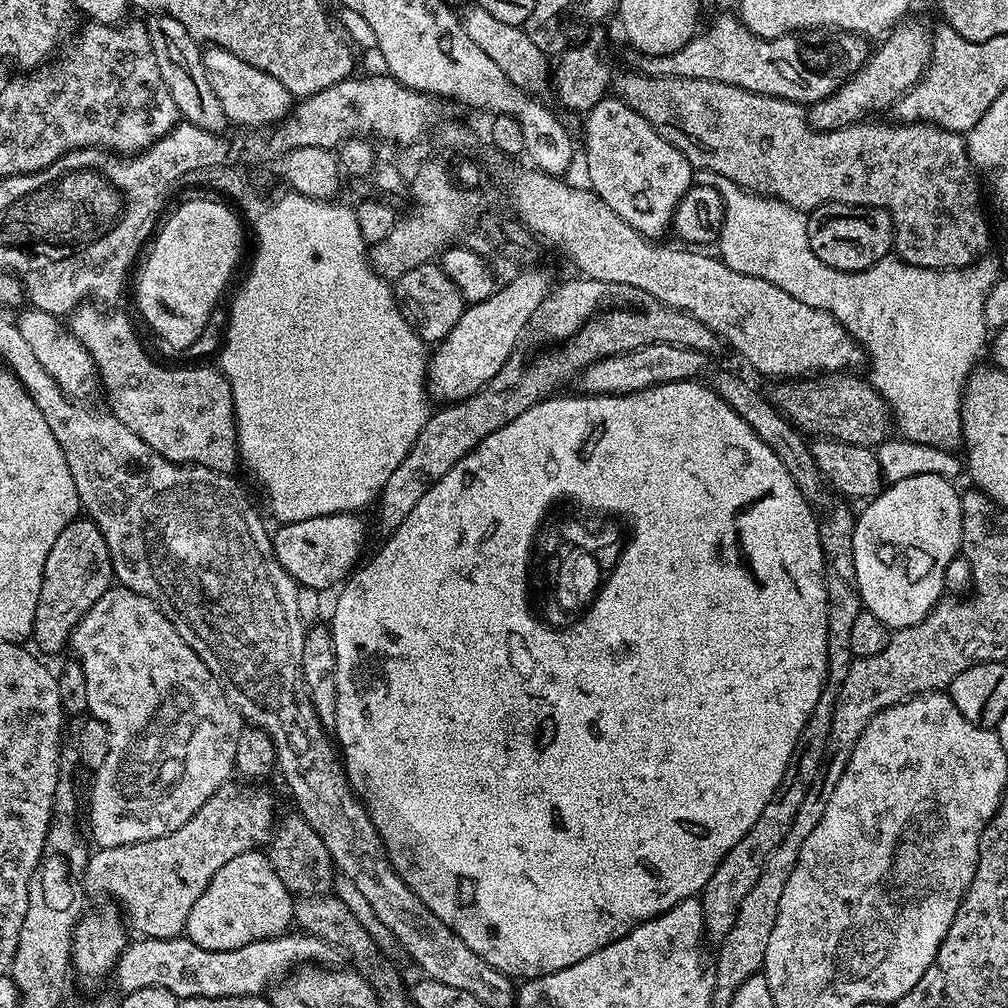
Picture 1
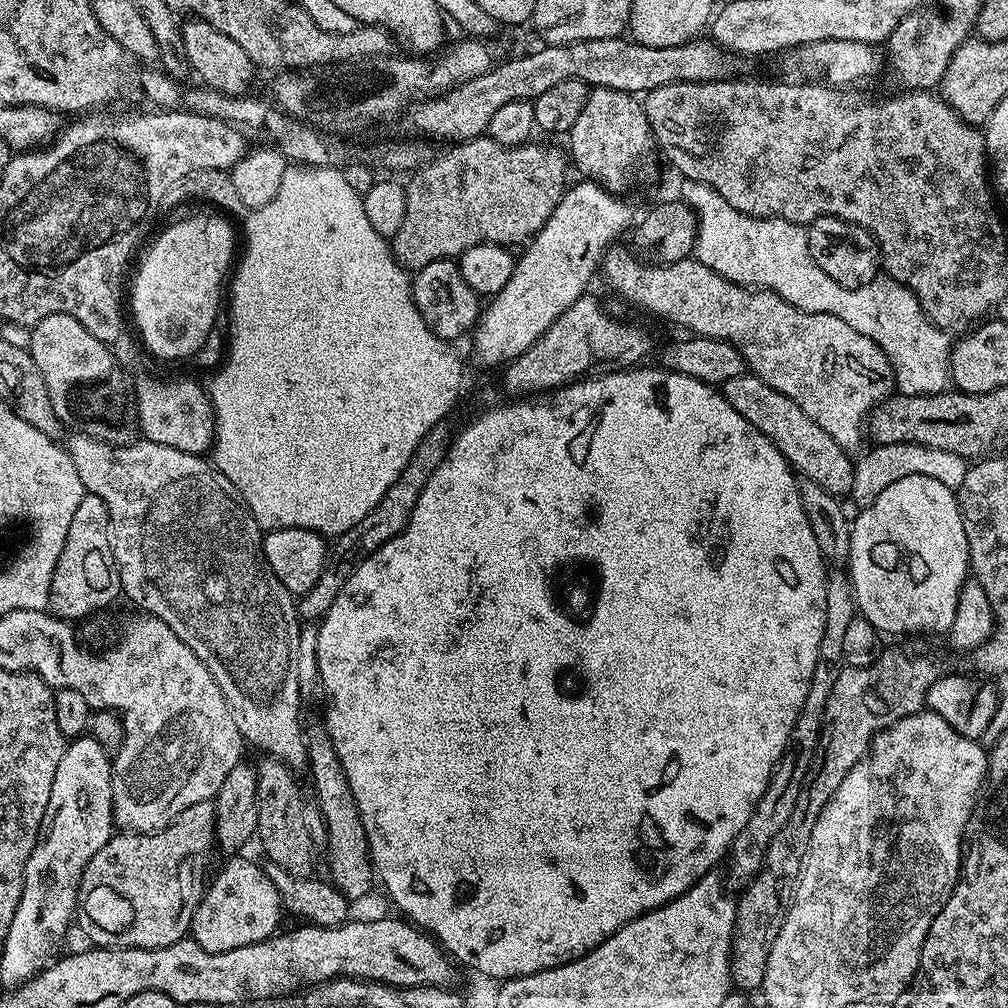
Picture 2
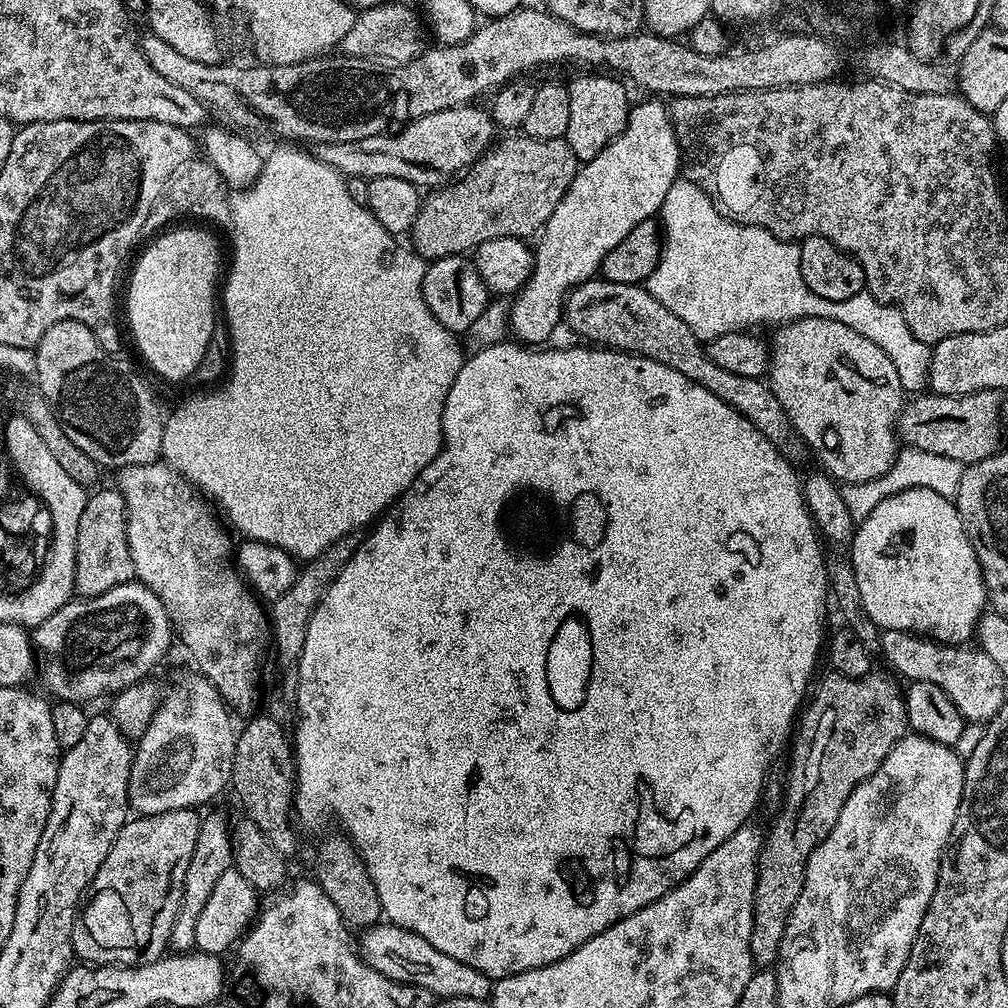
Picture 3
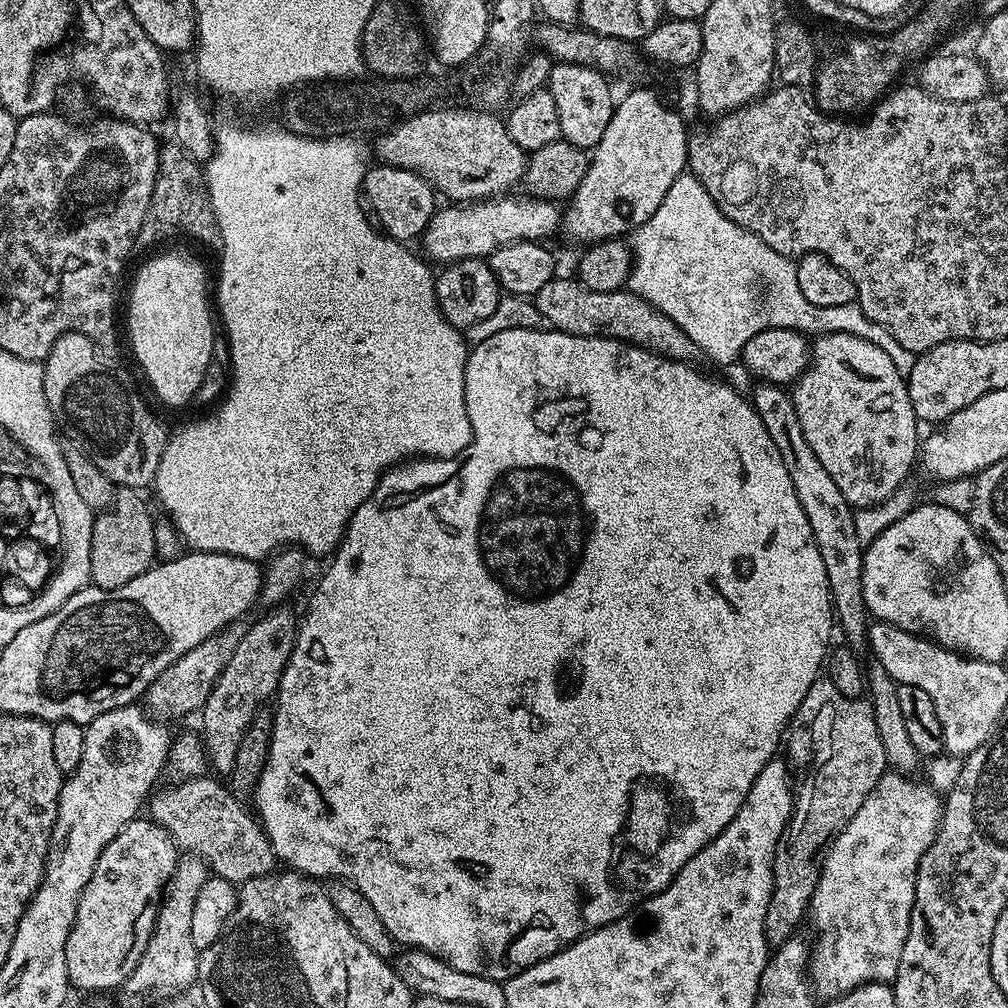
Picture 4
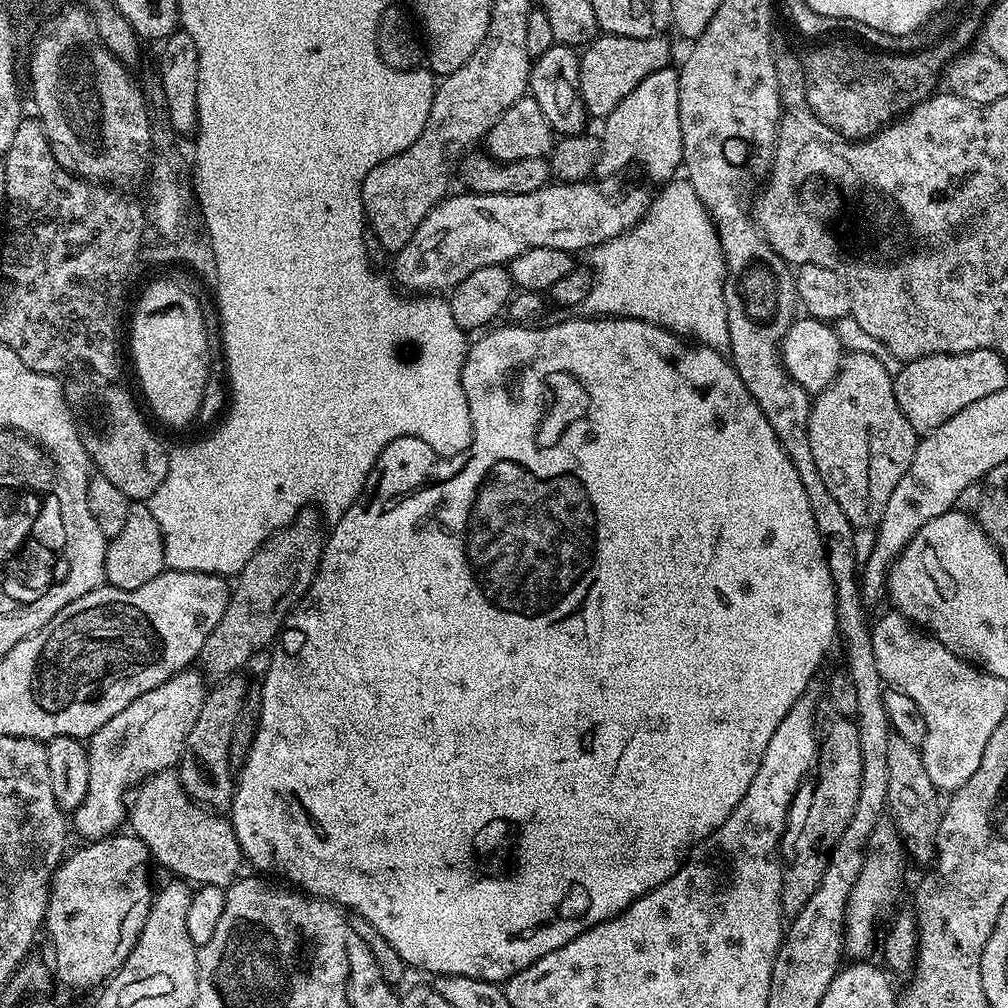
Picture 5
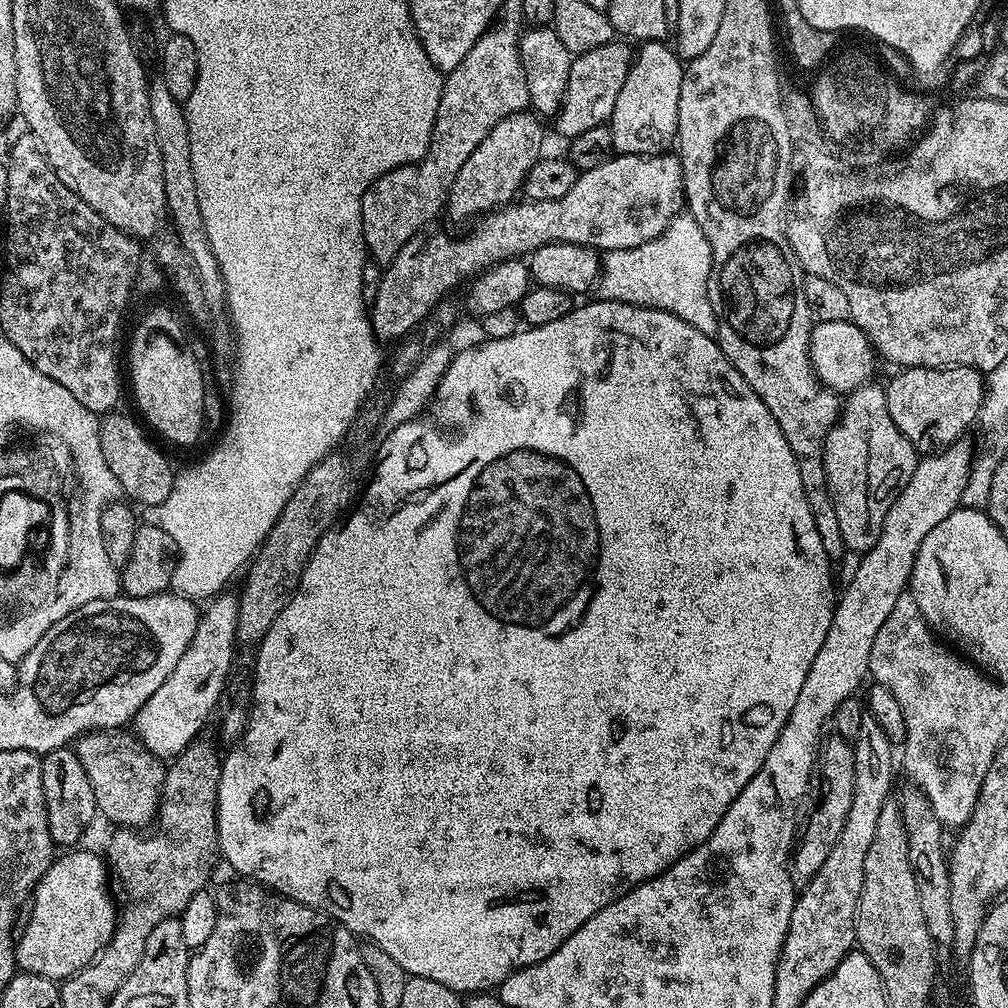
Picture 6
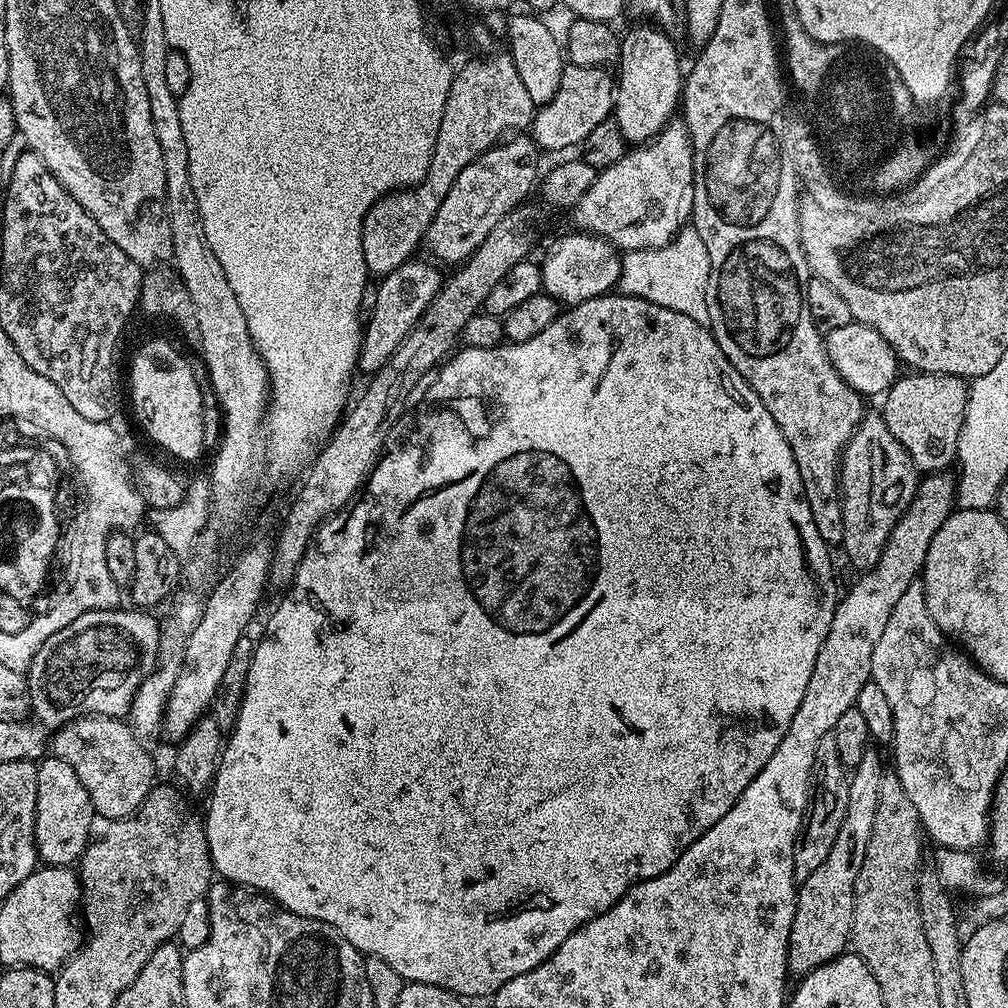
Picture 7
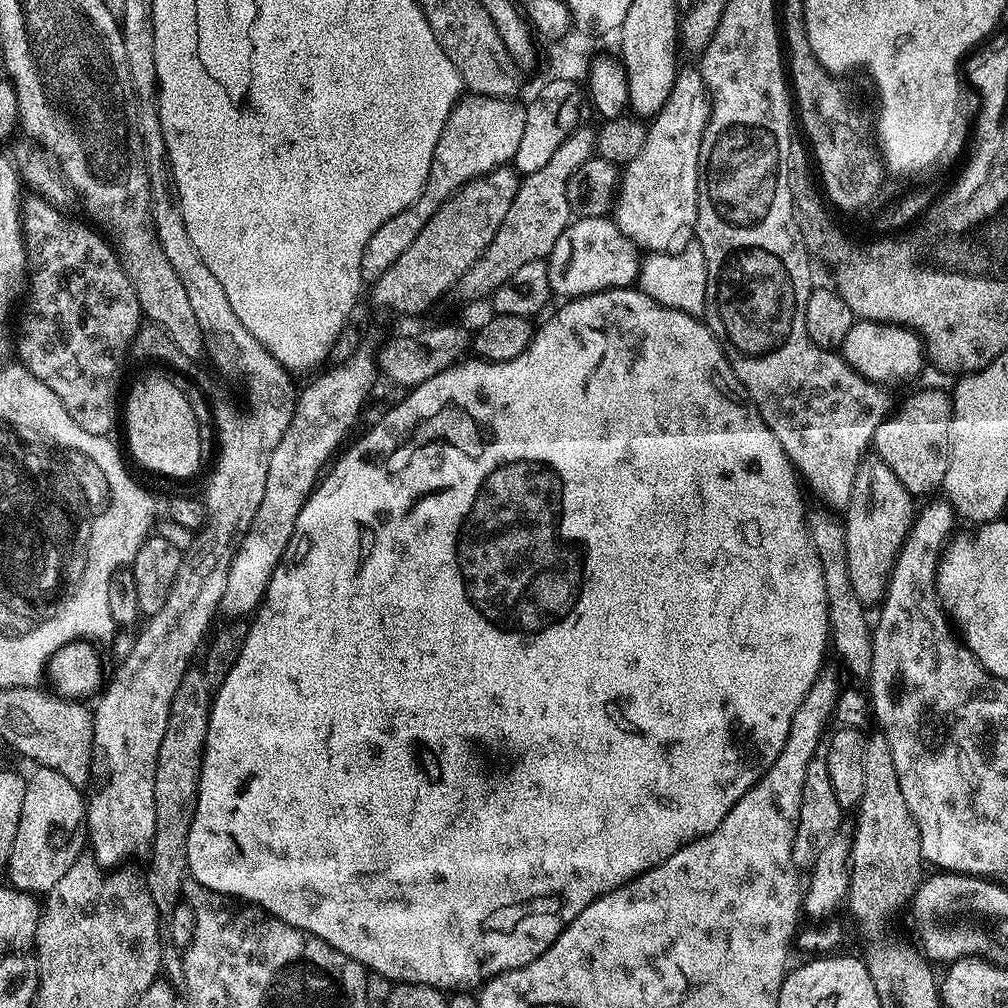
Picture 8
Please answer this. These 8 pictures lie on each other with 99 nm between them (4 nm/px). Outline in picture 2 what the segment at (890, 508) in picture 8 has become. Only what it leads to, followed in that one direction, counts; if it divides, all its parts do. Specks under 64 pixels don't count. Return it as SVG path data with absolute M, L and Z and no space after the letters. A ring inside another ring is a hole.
M609 247L602 261L602 276L604 272L610 287L617 288L638 307L680 328L689 328L689 333L730 342L742 354L751 375L762 378L762 382L786 394L786 398L790 398L806 418L818 422L818 426L822 426L840 448L853 450L859 446L860 435L863 437L866 432L868 413L887 396L893 395L896 382L886 354L874 341L866 338L866 334L858 334L854 326L842 322L842 318L834 318L834 314L807 312L766 288L745 288L742 284L730 282L695 258L665 266L642 262L631 247L620 247Z

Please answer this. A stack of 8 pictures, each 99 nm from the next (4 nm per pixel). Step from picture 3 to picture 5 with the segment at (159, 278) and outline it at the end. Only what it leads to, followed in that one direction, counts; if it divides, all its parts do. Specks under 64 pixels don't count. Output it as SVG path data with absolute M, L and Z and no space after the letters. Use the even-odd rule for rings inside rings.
M156 280L141 294L136 304L136 313L132 316L132 360L136 363L136 376L140 379L144 400L162 423L180 428L199 417L210 375L208 332L204 329L204 316L200 313L199 302L182 285L172 280Z

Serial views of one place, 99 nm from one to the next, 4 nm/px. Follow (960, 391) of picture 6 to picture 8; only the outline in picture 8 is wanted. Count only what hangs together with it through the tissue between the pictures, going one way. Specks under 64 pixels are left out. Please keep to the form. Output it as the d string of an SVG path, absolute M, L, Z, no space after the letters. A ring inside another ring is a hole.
M924 388L913 396L908 396L900 404L900 409L893 411L884 417L884 421L878 426L878 430L872 435L874 452L884 459L883 465L894 474L898 474L898 480L906 486L906 490L914 497L920 498L927 492L932 492L941 487L946 478L946 470L950 462L950 422L952 421L952 398L946 391L940 388Z

